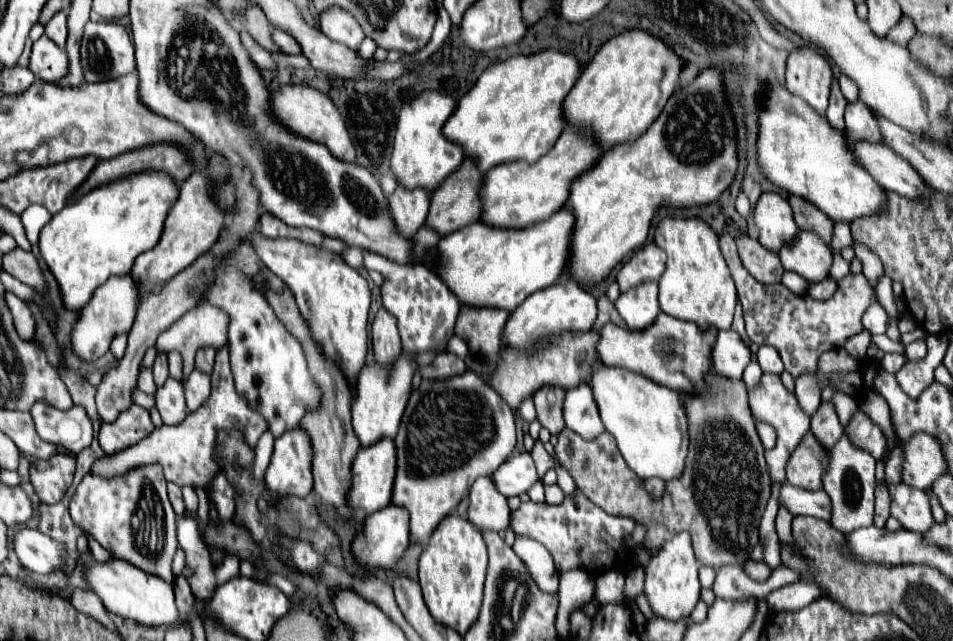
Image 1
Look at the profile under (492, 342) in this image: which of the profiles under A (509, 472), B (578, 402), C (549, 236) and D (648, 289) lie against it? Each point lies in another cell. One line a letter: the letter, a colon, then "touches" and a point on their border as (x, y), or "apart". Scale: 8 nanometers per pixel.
A: apart
B: apart
C: touches (486, 307)
D: apart

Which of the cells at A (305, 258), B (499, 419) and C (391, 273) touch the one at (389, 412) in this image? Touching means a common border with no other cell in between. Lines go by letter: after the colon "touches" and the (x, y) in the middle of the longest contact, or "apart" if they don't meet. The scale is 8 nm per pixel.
A: touches (358, 374)
B: touches (403, 413)
C: touches (408, 352)

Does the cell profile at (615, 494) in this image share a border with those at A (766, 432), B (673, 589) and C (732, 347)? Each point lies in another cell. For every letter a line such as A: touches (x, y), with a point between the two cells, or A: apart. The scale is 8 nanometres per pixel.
A: touches (759, 436)
B: touches (691, 544)
C: touches (727, 376)

